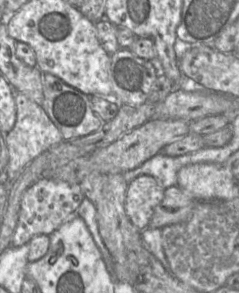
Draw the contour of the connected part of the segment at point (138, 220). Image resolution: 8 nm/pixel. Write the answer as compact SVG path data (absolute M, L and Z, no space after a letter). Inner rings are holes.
M139 175L129 182L126 191L125 211L131 223L142 231L164 198L165 188L150 175Z

